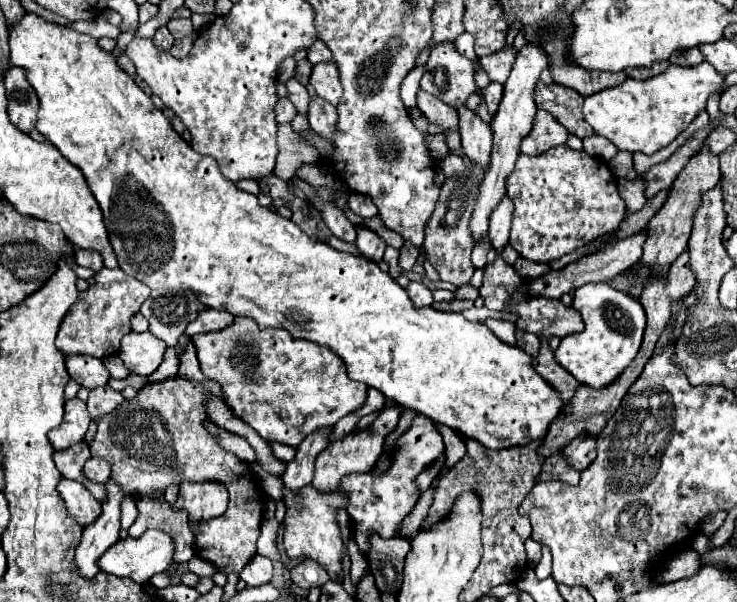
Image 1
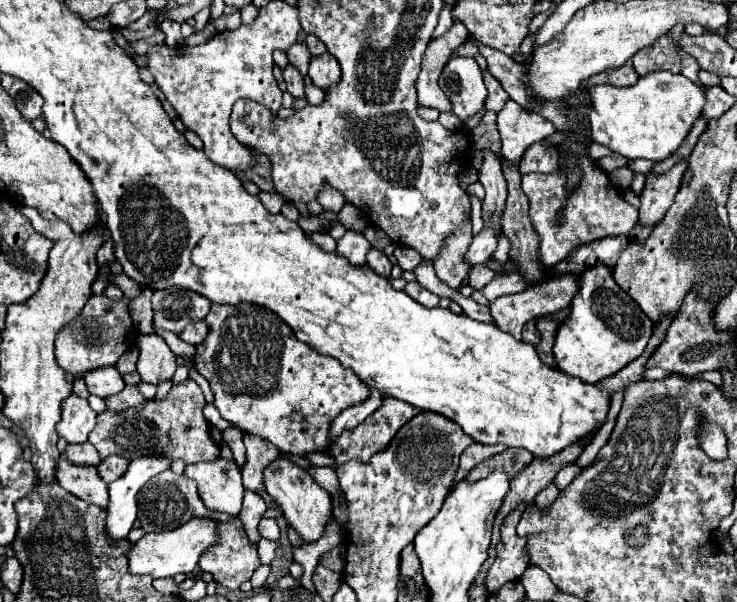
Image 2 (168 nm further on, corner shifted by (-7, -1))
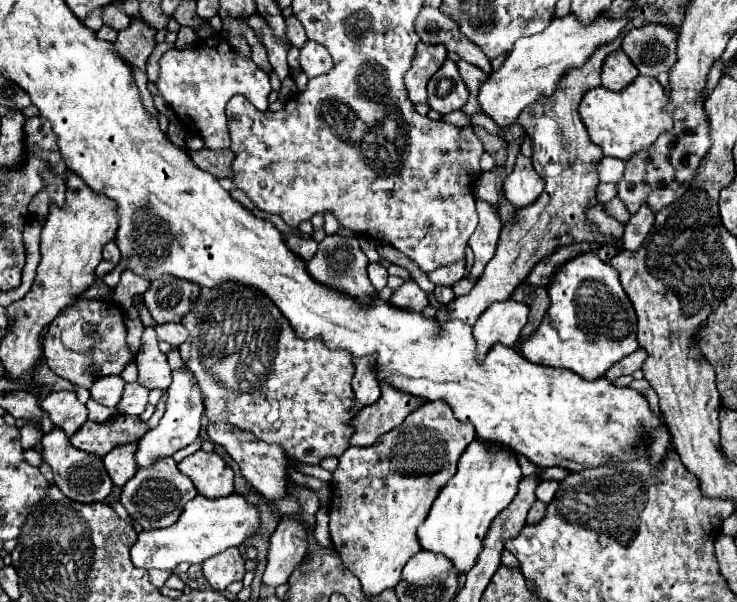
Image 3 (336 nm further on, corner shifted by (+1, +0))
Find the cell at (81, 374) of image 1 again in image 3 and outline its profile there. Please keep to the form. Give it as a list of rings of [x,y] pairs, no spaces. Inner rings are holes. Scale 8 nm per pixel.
[[[120,376],[96,378],[96,382],[92,382],[92,386],[90,386],[90,396],[96,402],[114,408],[122,396],[122,388],[124,388],[124,380]]]

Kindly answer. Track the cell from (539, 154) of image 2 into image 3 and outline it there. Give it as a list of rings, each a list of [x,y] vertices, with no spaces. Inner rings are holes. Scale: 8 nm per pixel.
[[[522,152],[516,158],[516,166],[512,174],[504,180],[504,194],[506,198],[518,206],[524,208],[530,202],[534,202],[540,192],[544,190],[544,180],[538,176],[538,172],[532,166],[532,160],[526,158]]]

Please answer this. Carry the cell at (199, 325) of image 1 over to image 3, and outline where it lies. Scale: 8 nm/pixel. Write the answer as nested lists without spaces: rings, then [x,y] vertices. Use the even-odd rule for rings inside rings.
[[[160,324],[156,332],[158,332],[158,340],[164,340],[172,346],[180,346],[188,338],[188,330],[182,324]]]

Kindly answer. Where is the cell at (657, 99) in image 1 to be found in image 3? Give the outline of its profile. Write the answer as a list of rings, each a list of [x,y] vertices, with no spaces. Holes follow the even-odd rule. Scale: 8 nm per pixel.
[[[638,76],[630,86],[620,92],[606,90],[602,86],[592,88],[580,102],[580,116],[588,128],[590,140],[602,148],[604,156],[620,160],[632,158],[632,154],[652,146],[656,138],[672,130],[672,114],[668,114],[670,96],[664,92],[660,82],[652,76]]]

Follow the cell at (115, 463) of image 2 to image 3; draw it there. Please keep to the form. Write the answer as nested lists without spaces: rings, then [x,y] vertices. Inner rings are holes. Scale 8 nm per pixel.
[[[126,444],[126,446],[118,446],[114,450],[110,450],[102,462],[104,468],[108,470],[108,476],[112,478],[114,486],[124,486],[134,474],[136,474],[136,462],[134,462],[134,452],[136,452],[136,444]]]

